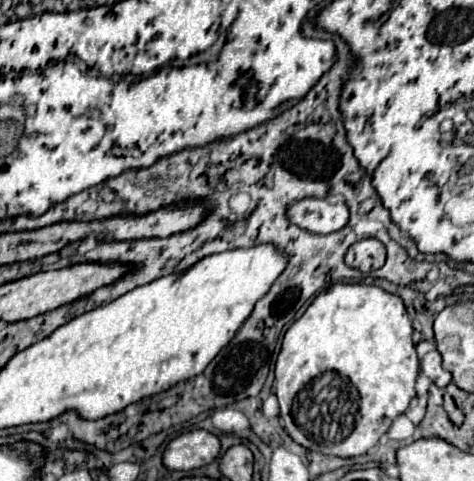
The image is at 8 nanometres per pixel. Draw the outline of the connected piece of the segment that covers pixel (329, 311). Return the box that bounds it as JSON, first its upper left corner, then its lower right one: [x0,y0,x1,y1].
[274,283,418,457]

